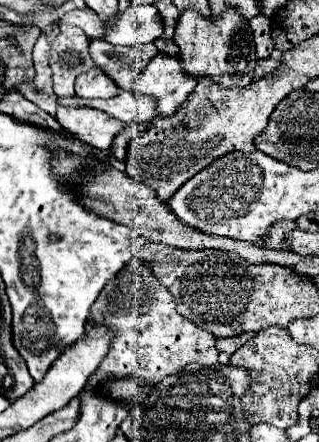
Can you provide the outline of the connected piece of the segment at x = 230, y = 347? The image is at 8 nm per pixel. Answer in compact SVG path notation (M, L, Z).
M242 333L242 335L238 335L238 337L230 337L230 339L220 339L220 341L216 341L216 347L220 349L220 351L224 351L224 353L228 353L228 355L232 355L240 345L244 345L244 343L248 343L252 337L254 337L256 333Z

